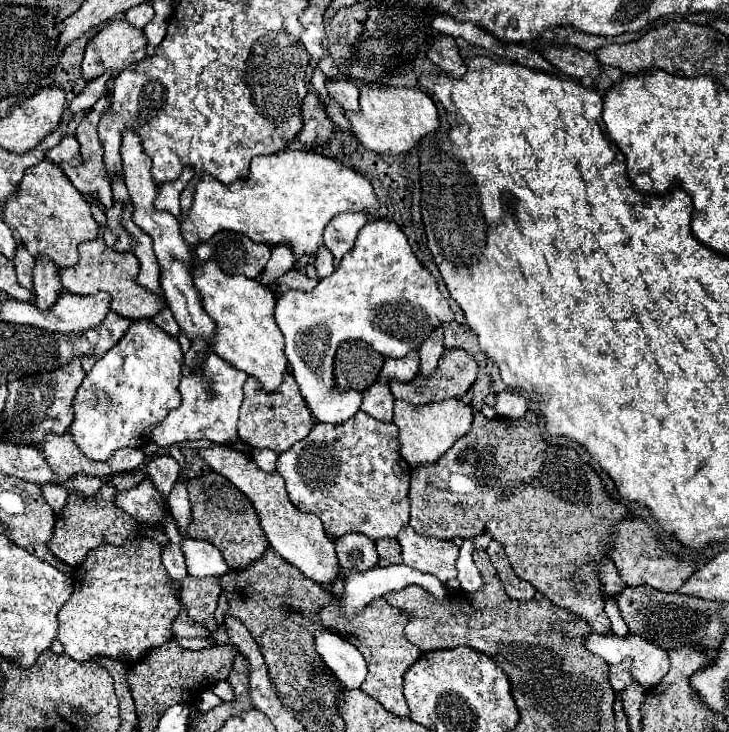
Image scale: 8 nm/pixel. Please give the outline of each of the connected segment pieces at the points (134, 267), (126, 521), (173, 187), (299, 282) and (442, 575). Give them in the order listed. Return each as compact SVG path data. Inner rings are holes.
M96 238L92 242L82 242L80 244L80 262L68 270L60 270L62 286L72 292L72 294L96 294L98 290L104 290L112 296L112 310L124 318L130 320L150 320L164 308L164 300L158 294L152 294L150 290L144 290L136 282L136 274L140 274L140 262L134 254L130 252L116 252L104 244L104 238Z
M132 472L132 474L122 474L122 476L114 476L108 486L104 486L96 496L92 498L84 498L82 494L70 494L68 496L68 506L62 510L62 514L56 516L56 526L54 526L54 536L48 542L48 548L66 564L70 564L72 568L80 566L80 562L84 562L86 552L92 548L98 548L104 540L112 542L112 544L126 544L134 538L138 538L140 534L136 534L134 530L138 528L138 522L134 518L130 518L128 514L124 514L122 510L118 510L114 506L114 498L118 492L128 490L132 486L136 486L138 482L144 480L144 474Z
M184 170L180 174L180 178L176 182L166 182L160 186L158 190L158 196L156 196L156 208L158 210L168 210L172 212L176 218L180 218L180 202L178 202L178 196L180 192L184 190L184 186L188 184L188 180L192 178L192 170Z
M290 270L288 274L280 276L280 278L276 280L276 284L270 286L270 290L272 290L272 294L274 294L276 298L280 298L280 296L284 296L284 294L290 292L290 290L312 292L312 290L316 288L316 284L318 284L318 282L316 282L314 278L308 278L306 274L300 274L300 272L296 272L296 270Z
M404 526L396 540L400 542L404 564L434 574L442 582L456 576L454 562L458 558L458 546L454 542L420 536L410 526Z

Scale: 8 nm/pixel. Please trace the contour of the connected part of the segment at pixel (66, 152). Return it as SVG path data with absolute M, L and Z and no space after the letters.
M64 136L62 142L46 152L46 158L60 166L60 162L68 162L72 166L80 166L80 144L74 136Z

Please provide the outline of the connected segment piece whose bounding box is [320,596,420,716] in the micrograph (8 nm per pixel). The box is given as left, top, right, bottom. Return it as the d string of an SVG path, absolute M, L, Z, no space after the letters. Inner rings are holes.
M334 596L332 604L320 610L320 620L328 630L346 638L350 644L354 644L364 654L368 662L368 676L362 684L362 690L370 694L372 698L376 698L388 712L396 716L408 716L408 706L402 694L402 676L420 656L420 648L408 642L404 636L404 628L412 620L412 614L408 614L406 610L396 610L384 598L376 598L354 620L346 620L340 616L336 602L338 600Z

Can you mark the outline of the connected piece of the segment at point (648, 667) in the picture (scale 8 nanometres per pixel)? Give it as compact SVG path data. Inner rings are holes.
M586 634L584 648L590 654L596 654L606 664L620 664L626 656L634 658L636 664L636 680L644 680L650 676L650 686L656 686L664 674L668 672L668 654L654 646L652 642L628 634L628 636L602 636L602 634Z

